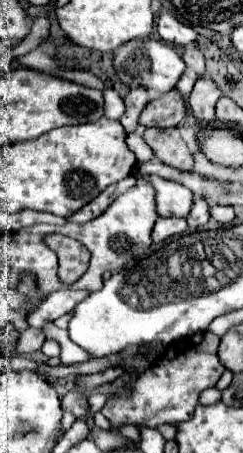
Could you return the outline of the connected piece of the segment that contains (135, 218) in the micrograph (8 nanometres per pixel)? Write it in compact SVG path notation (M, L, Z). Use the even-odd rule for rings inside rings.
M138 182L134 188L130 188L126 194L118 196L104 214L100 214L98 218L86 222L86 224L74 224L74 222L66 222L64 226L54 226L54 224L34 224L26 228L26 232L30 232L34 238L30 240L30 246L40 246L44 242L44 234L50 232L58 232L58 234L66 234L78 242L82 242L88 250L90 250L90 266L86 270L86 274L76 280L74 284L65 285L62 282L50 282L50 278L44 278L48 274L42 274L42 278L38 278L38 289L46 296L60 289L68 290L86 290L86 292L96 292L102 288L102 274L104 272L120 272L128 266L128 262L132 262L134 258L138 258L140 254L144 254L152 240L150 240L150 232L152 226L156 222L158 214L156 214L156 202L154 202L154 188L146 182Z

